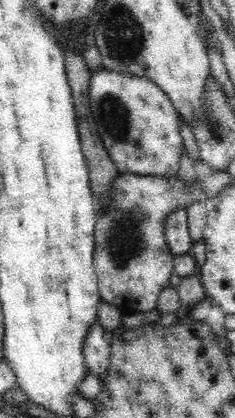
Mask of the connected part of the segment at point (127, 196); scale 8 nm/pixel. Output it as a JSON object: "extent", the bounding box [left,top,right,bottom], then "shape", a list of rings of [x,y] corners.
{"extent":[93,172,205,314],"shape":[[[132,172],[119,173],[108,188],[105,205],[98,209],[95,225],[96,245],[93,263],[98,278],[99,294],[105,303],[116,305],[122,314],[143,313],[155,308],[164,288],[170,287],[170,278],[175,274],[175,256],[164,239],[164,222],[175,209],[186,204],[205,200],[200,180],[194,179],[189,185],[182,183],[178,176],[160,178],[158,175],[137,175]]]}

